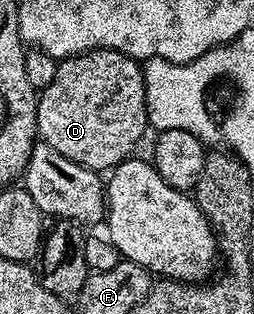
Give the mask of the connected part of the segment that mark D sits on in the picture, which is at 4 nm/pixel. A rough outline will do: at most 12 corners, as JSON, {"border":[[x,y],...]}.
{"border":[[63,58],[39,90],[43,144],[111,171],[149,128],[144,70]]}

